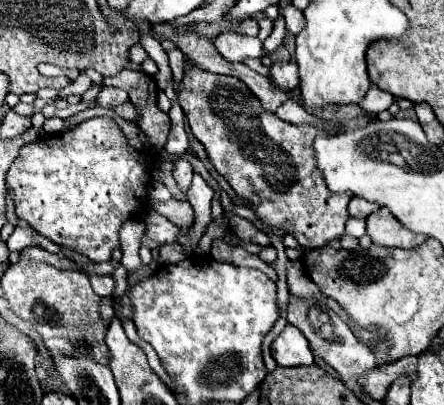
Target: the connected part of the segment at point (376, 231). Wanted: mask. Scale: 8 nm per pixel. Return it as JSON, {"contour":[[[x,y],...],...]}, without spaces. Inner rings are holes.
{"contour":[[[380,207],[376,213],[370,213],[366,217],[366,235],[372,239],[374,245],[382,247],[402,247],[402,249],[412,249],[424,243],[428,237],[412,233],[404,229],[388,209]]]}

